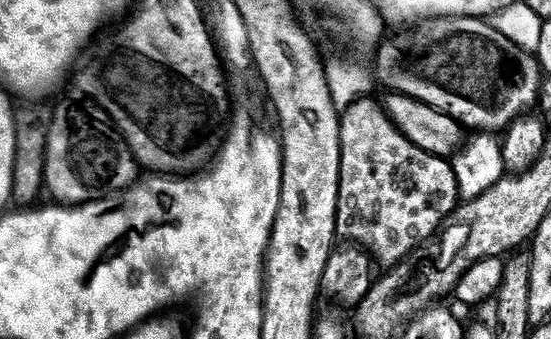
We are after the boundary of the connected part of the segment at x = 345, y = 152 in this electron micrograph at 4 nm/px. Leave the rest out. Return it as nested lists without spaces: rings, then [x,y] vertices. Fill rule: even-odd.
[[[374,97],[358,98],[354,103],[344,108],[341,112],[338,125],[338,141],[340,143],[340,153],[342,156],[340,157],[340,167],[338,168],[337,238],[339,240],[351,239],[351,241],[354,242],[351,244],[357,245],[363,252],[373,256],[374,259],[375,257],[378,258],[379,261],[383,263],[383,268],[389,269],[393,267],[394,264],[400,262],[401,259],[405,259],[415,247],[427,242],[427,240],[429,240],[431,236],[433,236],[435,232],[449,220],[450,216],[454,214],[455,207],[459,206],[460,203],[456,173],[454,172],[453,166],[451,166],[443,156],[433,155],[424,149],[420,149],[416,145],[412,145],[412,141],[408,141],[408,137],[404,137],[404,133],[400,133],[400,129],[391,121],[390,114],[386,112],[385,106],[383,106],[379,100],[377,103],[377,101],[374,100]]]

